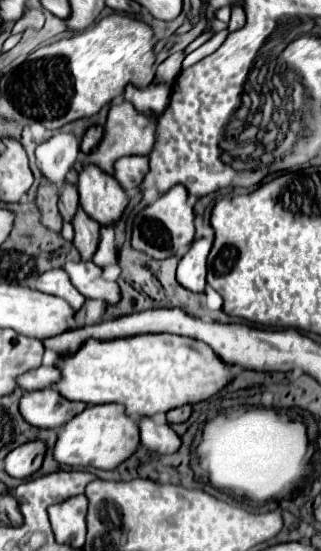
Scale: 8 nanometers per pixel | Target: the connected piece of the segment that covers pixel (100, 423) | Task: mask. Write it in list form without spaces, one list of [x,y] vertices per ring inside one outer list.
[[[96,404],[88,406],[84,412],[76,414],[70,422],[66,422],[60,428],[52,456],[56,462],[66,466],[80,466],[80,468],[92,466],[100,470],[112,470],[136,450],[138,442],[140,442],[138,424],[130,416],[126,416],[124,406]]]

